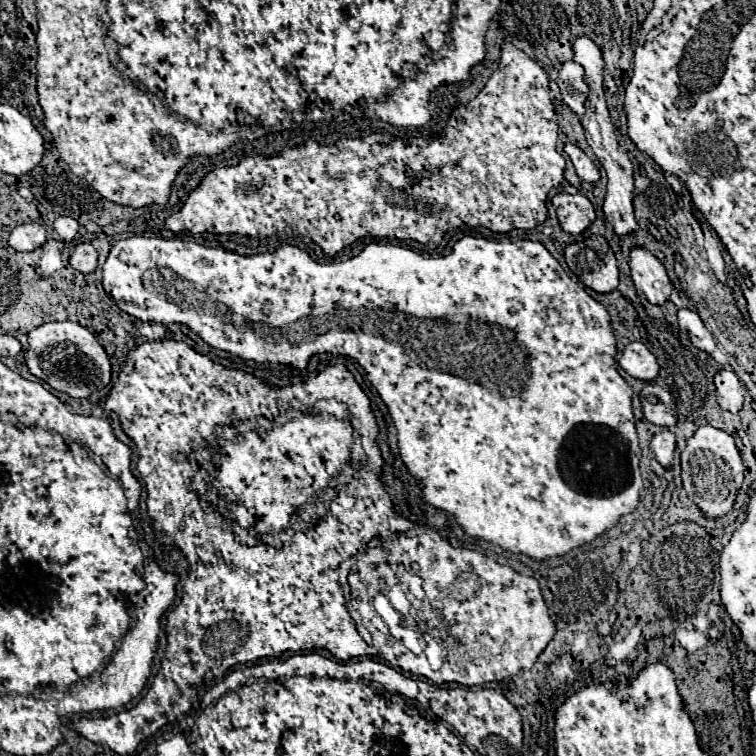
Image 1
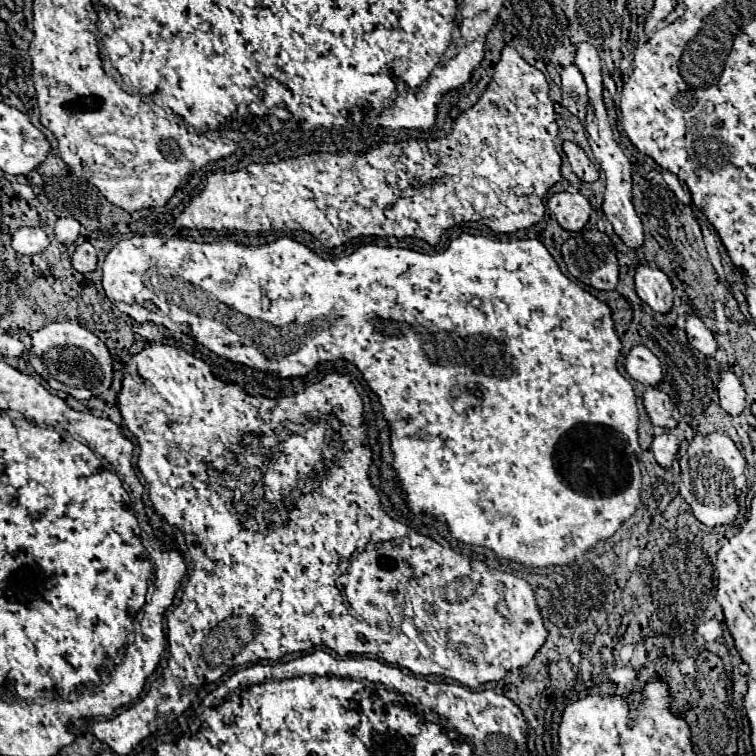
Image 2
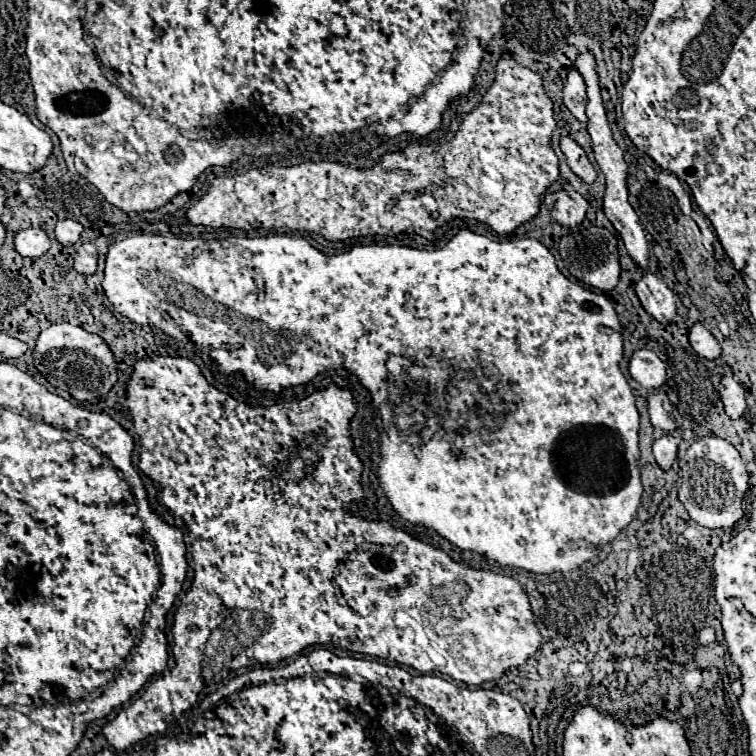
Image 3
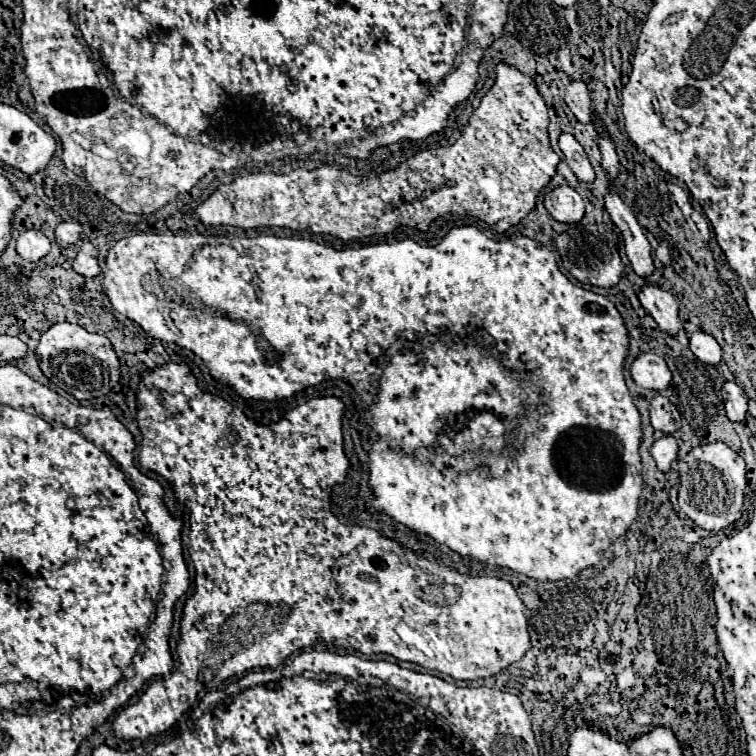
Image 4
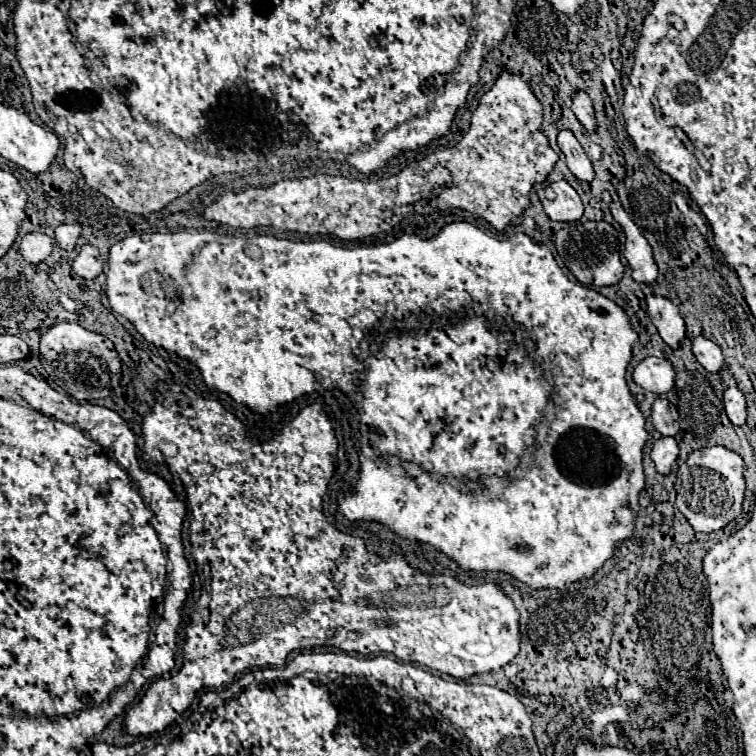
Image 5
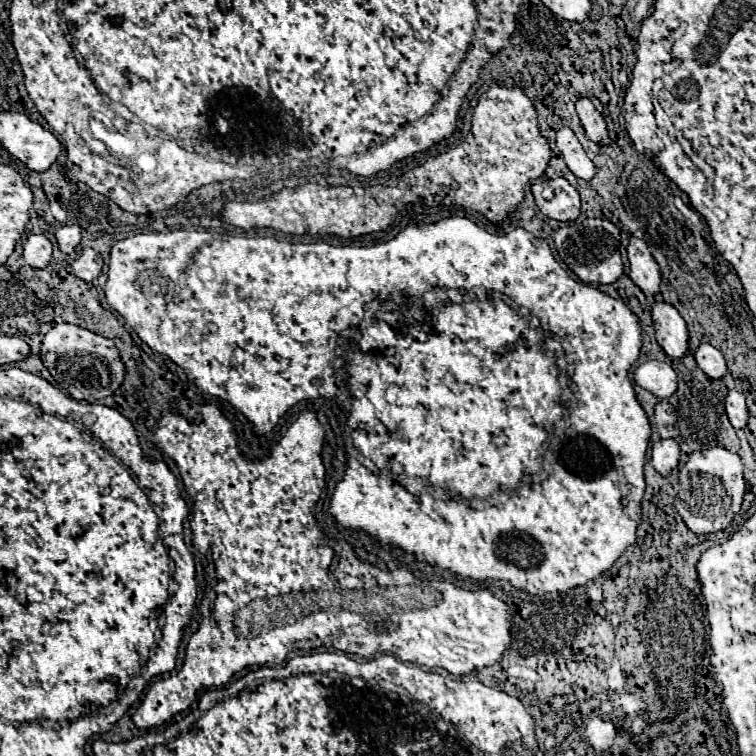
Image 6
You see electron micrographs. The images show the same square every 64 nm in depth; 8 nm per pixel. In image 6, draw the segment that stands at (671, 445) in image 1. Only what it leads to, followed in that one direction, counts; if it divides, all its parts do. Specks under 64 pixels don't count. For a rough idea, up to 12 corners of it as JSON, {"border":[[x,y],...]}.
{"border":[[658,440],[652,446],[656,472],[668,476],[680,460],[674,440]]}

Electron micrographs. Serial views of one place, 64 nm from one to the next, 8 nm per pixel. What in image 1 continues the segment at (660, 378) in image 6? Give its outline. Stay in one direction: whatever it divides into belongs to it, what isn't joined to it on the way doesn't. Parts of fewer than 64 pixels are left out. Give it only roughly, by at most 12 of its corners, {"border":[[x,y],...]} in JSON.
{"border":[[630,342],[618,364],[638,380],[654,380],[658,362],[642,342]]}

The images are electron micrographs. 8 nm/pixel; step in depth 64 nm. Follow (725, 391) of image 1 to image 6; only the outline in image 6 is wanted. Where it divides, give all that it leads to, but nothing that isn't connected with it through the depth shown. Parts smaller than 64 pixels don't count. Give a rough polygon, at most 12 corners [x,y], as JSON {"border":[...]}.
{"border":[[730,390],[724,404],[736,430],[748,422],[744,394]]}

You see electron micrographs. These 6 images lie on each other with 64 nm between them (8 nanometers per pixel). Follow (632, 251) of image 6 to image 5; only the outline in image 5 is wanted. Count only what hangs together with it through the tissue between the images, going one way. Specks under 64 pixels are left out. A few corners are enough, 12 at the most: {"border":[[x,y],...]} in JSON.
{"border":[[612,202],[614,220],[626,234],[632,278],[654,284],[658,268],[650,244],[622,208]]}

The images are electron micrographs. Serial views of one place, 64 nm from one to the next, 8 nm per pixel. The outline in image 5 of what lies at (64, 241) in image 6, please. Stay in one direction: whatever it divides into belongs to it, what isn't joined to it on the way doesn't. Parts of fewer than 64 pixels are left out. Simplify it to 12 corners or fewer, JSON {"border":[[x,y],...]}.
{"border":[[60,224],[56,242],[64,250],[74,250],[80,224]]}

